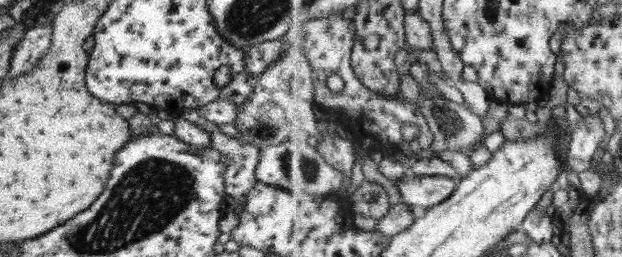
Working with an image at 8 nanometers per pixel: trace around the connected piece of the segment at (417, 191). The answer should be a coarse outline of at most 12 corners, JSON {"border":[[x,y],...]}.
{"border":[[410,176],[396,181],[409,205],[434,207],[455,193],[446,176]]}

